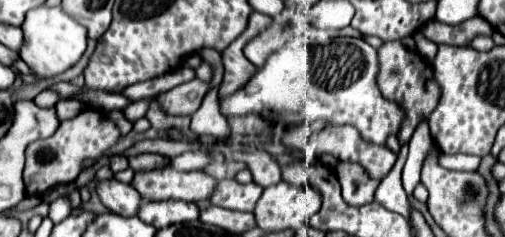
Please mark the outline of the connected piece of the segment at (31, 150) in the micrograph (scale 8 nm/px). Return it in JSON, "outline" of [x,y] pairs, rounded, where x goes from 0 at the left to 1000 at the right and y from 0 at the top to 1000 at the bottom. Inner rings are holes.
{"outline":[[[166,456],[150,498],[131,506],[115,549],[87,591],[59,599],[51,624],[51,709],[48,709],[48,810],[51,827],[83,827],[95,793],[115,776],[139,776],[154,751],[162,684],[170,667],[198,667],[218,633],[238,582],[238,549],[226,515],[206,498],[202,473]]]}

